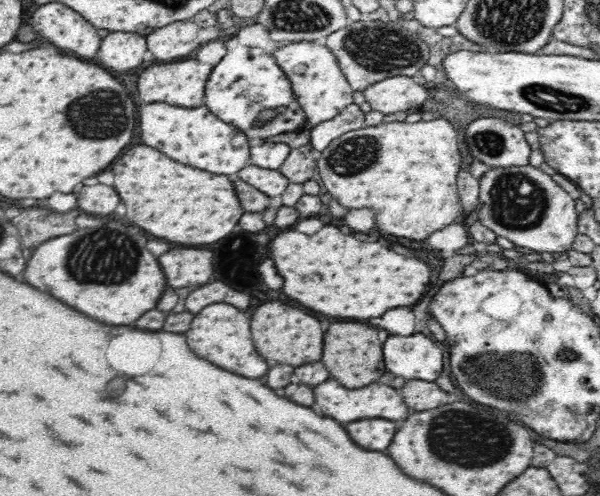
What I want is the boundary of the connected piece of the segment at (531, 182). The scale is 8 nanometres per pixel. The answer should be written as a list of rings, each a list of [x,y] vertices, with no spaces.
[[[530,165],[491,167],[479,178],[479,198],[473,214],[475,220],[491,229],[497,236],[506,237],[518,247],[526,247],[541,254],[562,253],[573,249],[579,234],[579,215],[574,208],[574,199],[554,180],[539,168]]]

